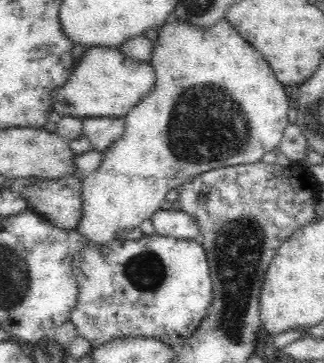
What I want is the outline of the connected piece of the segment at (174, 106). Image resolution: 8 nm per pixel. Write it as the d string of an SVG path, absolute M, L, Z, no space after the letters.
M222 17L218 19L211 27L202 28L184 21L184 19L175 19L174 22L165 25L158 33L158 37L153 42L152 56L150 64L153 66L155 74L155 83L152 90L140 99L136 106L133 106L128 114L125 114L125 132L124 135L111 147L104 151L104 159L102 165L82 180L83 193L83 218L78 222L76 229L82 235L88 237L88 242L96 245L103 245L113 241L114 239L121 239L118 232L121 230L133 229L140 226L143 220L151 219L151 217L161 210L161 205L165 201L166 194L172 188L178 188L192 180L192 178L214 170L222 168L222 166L236 166L240 164L252 164L260 162L267 152L273 152L282 142L282 135L288 126L287 112L289 108L289 98L286 96L287 92L284 90L284 85L277 79L268 61L250 44L244 40L242 35L232 27L228 19Z

